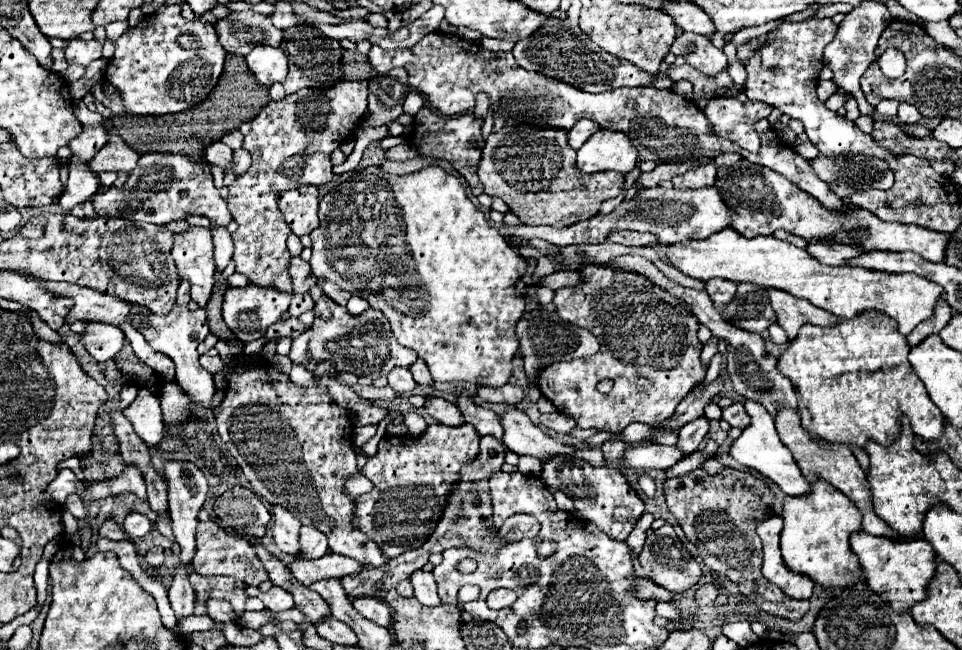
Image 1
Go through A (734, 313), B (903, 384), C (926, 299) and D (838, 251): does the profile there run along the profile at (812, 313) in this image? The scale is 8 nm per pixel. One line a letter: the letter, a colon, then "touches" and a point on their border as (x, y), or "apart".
A: touches (771, 305)
B: touches (814, 325)
C: touches (806, 299)
D: apart

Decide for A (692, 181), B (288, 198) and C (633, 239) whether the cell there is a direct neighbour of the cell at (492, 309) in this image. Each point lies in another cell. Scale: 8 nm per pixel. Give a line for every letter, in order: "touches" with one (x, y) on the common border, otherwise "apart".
A: apart
B: touches (318, 217)
C: apart

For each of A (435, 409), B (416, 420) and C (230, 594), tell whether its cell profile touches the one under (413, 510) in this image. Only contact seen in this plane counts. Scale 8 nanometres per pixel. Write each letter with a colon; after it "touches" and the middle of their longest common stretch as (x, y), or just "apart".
A: touches (450, 425)
B: touches (418, 435)
C: apart

